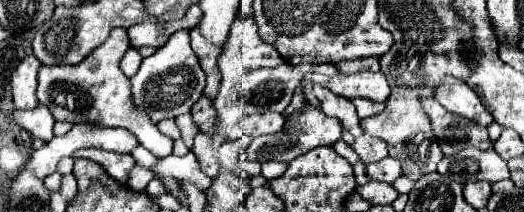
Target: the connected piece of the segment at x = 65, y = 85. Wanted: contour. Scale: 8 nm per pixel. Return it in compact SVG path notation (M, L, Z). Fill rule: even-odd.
M123 28L111 30L109 38L95 48L85 60L81 60L75 66L59 64L59 66L45 66L39 68L39 86L37 86L37 98L43 106L47 106L55 120L67 120L73 124L81 122L97 122L99 126L121 126L133 132L139 138L139 144L147 148L157 158L169 156L173 150L173 140L169 136L163 136L159 128L151 122L147 114L141 114L133 100L131 100L131 84L129 78L119 70L121 56L131 48L129 36Z

